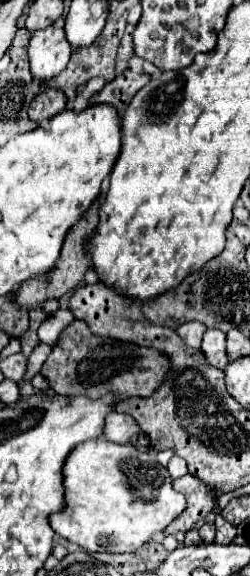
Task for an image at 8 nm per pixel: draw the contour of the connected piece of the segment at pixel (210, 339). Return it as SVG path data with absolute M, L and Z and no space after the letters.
M205 330L203 342L201 342L201 352L205 354L207 362L219 370L223 370L229 360L227 360L227 350L225 350L225 334L219 330Z

